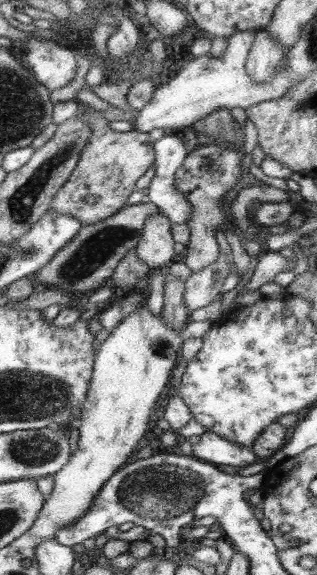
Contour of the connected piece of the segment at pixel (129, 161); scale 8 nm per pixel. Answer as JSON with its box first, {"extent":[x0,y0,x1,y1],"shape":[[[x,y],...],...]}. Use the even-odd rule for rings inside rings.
{"extent":[50,108,154,225],"shape":[[[83,108],[81,119],[89,123],[89,144],[85,144],[75,171],[57,192],[50,205],[58,214],[73,216],[83,225],[93,225],[105,220],[126,206],[130,195],[137,190],[137,181],[154,163],[154,148],[151,134],[131,130],[117,132],[109,126],[109,120],[101,112]],[[94,196],[95,202],[89,204],[87,197]]]}

